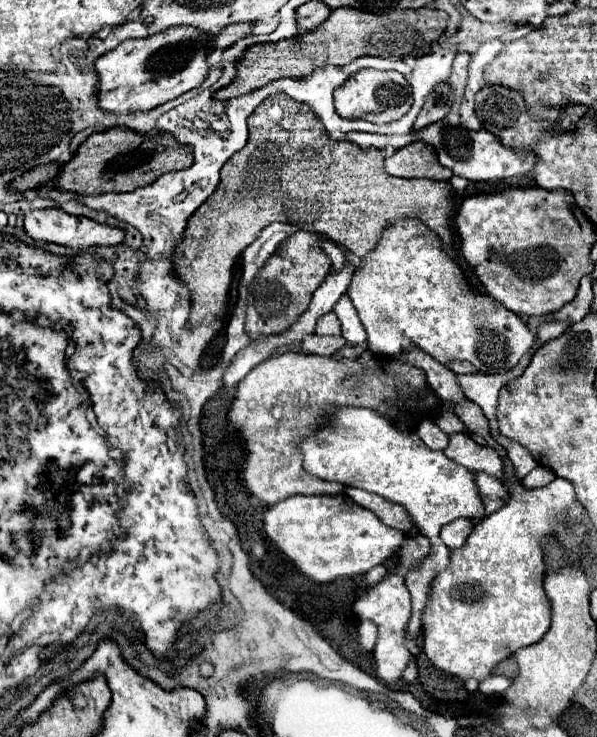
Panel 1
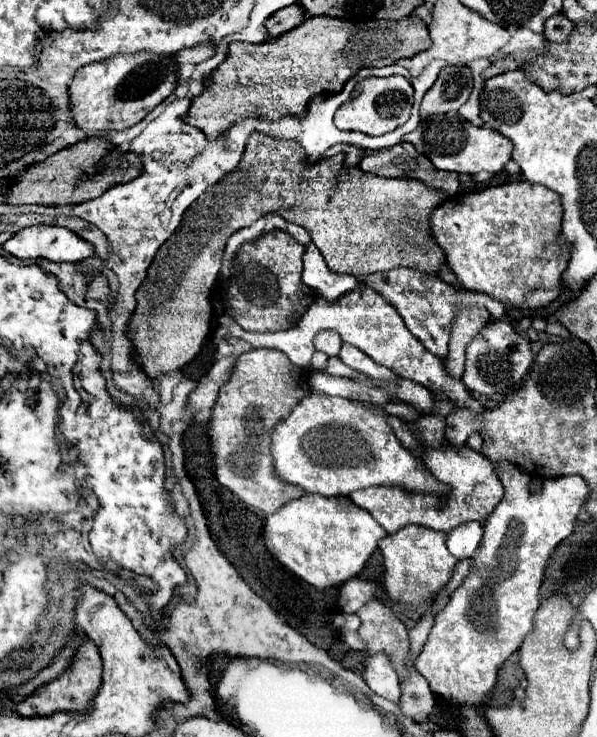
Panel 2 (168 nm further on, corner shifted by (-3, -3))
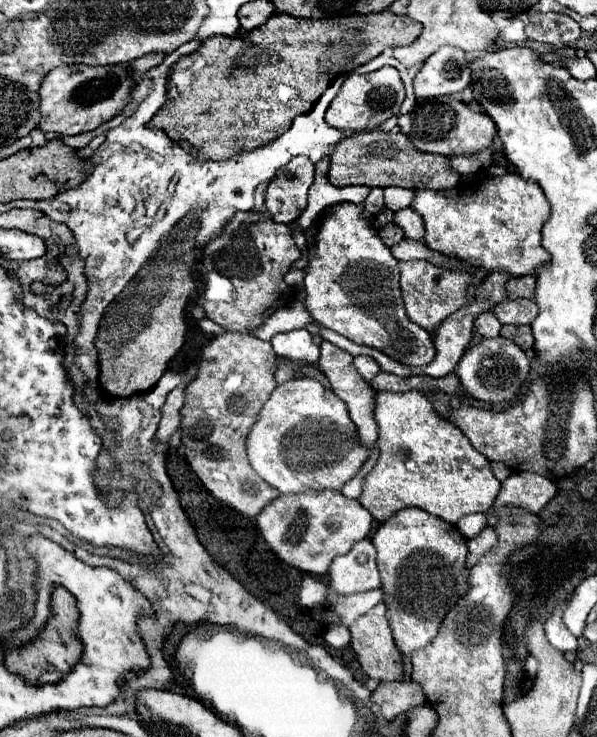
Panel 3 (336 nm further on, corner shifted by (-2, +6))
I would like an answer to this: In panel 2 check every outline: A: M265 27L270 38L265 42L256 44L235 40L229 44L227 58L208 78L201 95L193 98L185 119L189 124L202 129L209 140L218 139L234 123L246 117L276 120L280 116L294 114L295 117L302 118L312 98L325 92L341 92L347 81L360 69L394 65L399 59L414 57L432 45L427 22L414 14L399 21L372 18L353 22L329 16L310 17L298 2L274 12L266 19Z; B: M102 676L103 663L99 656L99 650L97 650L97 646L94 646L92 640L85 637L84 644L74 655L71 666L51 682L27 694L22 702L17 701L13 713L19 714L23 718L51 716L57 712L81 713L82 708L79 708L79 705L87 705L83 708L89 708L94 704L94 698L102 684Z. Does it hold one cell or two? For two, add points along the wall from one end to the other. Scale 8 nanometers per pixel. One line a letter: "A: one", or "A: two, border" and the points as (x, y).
A: two, border (308, 17), (279, 36), (272, 36), (270, 38)
B: one

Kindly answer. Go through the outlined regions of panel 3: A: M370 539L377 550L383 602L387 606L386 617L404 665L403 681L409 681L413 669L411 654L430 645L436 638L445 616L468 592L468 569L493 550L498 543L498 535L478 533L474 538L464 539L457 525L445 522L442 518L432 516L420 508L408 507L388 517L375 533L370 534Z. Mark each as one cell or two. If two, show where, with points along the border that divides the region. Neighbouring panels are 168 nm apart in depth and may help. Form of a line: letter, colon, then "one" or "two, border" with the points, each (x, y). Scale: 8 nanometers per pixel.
A: two, border (467, 539), (468, 551), (465, 560), (467, 569)

